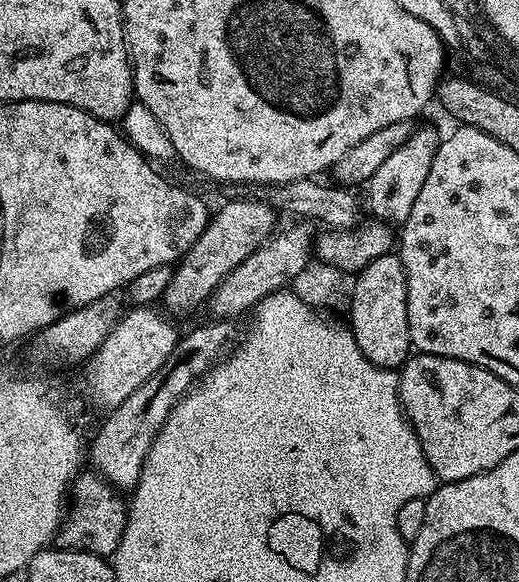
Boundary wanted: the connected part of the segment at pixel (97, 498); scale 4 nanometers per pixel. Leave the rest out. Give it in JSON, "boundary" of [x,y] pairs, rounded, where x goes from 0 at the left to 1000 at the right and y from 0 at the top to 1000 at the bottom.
{"boundary":[[[166,804],[152,813],[131,844],[131,875],[119,904],[104,919],[102,936],[114,945],[166,945],[200,960],[224,948],[239,921],[247,863],[195,814]]]}

